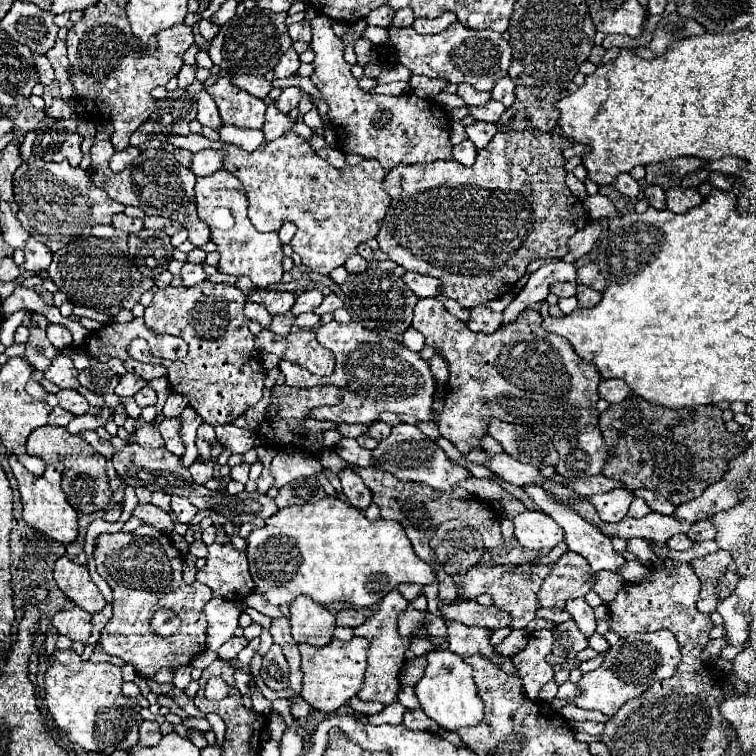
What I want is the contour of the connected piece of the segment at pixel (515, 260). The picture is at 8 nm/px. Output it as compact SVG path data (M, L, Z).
M499 130L491 144L477 152L477 160L469 168L455 160L395 166L385 178L385 190L391 194L391 214L379 230L381 250L405 270L439 278L443 282L441 294L457 300L463 308L475 308L513 292L531 262L565 256L569 238L587 226L581 200L565 184L563 150L571 146L573 142L559 132Z

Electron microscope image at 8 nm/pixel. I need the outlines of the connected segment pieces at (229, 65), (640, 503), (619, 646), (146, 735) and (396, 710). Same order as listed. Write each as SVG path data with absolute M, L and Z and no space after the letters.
M253 8L249 12L243 12L235 16L227 26L219 28L219 34L209 44L209 56L215 66L219 66L227 74L251 74L251 76L263 76L269 70L275 68L279 58L287 52L287 48L293 44L293 40L287 34L285 26L287 12L271 12Z
M635 498L631 508L629 508L629 516L631 518L641 518L641 516L647 516L651 512L651 508L647 506L647 502L643 498Z
M669 630L631 634L627 638L619 638L619 642L611 646L611 650L605 656L605 662L597 670L583 674L583 678L577 682L577 688L581 690L577 696L562 701L555 698L548 704L555 710L566 704L575 704L585 710L599 710L607 716L613 716L627 700L641 696L653 682L669 678L679 662L681 662L679 644L675 642L675 636Z
M143 722L139 730L139 746L157 746L161 742L161 732L157 722Z
M393 702L383 712L375 714L375 716L367 716L367 722L373 726L381 726L385 722L387 724L399 724L403 720L403 712L405 712L405 706L401 702Z

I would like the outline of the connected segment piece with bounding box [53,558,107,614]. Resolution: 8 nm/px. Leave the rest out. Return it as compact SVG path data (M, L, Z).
M59 558L55 562L53 578L59 586L59 590L73 600L79 608L83 608L89 614L97 614L105 608L105 598L93 584L89 572L85 566L71 562L69 558Z

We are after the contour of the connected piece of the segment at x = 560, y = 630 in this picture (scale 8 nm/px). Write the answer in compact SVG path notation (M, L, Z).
M573 620L557 624L553 628L553 646L551 652L559 658L573 660L583 648L587 648L587 636L575 626Z

